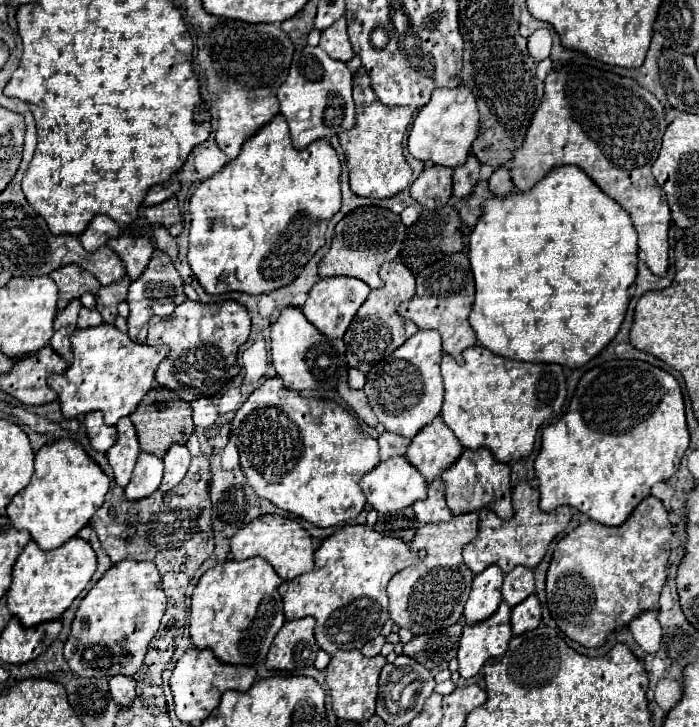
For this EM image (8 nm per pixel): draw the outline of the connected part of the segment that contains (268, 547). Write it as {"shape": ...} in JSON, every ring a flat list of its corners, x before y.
{"shape":[[260,516,252,520,248,526,232,536,230,546,236,560,246,560,252,556,266,558,282,580,292,580,300,574,312,572,314,568,314,548,308,532,298,522,284,516]]}

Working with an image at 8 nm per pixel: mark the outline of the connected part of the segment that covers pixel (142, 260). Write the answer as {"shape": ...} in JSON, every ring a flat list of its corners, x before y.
{"shape":[[122,234,122,236,110,238,108,246,124,262,130,280,136,280,142,274,144,266,148,264,148,258,154,252,152,244,150,244,150,238,146,238,146,236,128,236,128,234]]}

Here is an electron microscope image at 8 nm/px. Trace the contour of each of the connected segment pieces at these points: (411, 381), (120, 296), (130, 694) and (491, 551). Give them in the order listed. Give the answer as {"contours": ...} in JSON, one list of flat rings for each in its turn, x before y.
{"contours":[[[418,330,386,360,380,360,366,376,364,392,376,418,388,432,412,438,422,426,432,422,442,408,444,386,440,376,442,344,438,330]],[[124,278,112,286,102,286,102,290,96,294,96,308,100,310,104,322,114,324,114,320,118,316,118,304,126,300,128,284,130,284,130,280]],[[116,676,110,680,110,694,118,706,128,706,136,698,136,686,132,678]],[[520,482,512,490,512,506,514,506,514,516,512,520,500,520,494,512,490,510,480,510,480,532,476,540,464,546,464,562,466,566,474,572,480,574,486,566,496,564,502,568,502,572,510,572,514,566,522,564,526,568,538,566,542,560,548,544,552,538,564,532,572,518,572,508,570,506,560,506,552,512,542,512,538,508,538,490,528,486,526,482]]]}

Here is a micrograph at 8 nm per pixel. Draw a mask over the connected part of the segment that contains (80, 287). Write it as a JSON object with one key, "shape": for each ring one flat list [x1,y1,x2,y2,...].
{"shape":[[68,264,54,270,52,280,58,286,58,310,64,310,72,298,80,298,84,292,96,294,100,290,100,282,90,272,82,270,78,264]]}

